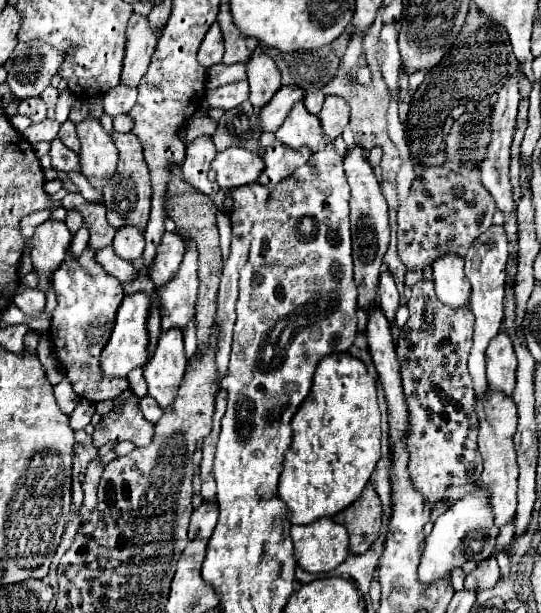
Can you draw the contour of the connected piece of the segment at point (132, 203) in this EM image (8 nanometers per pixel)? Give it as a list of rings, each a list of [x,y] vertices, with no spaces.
[[[113,132],[113,140],[119,150],[119,164],[111,182],[103,190],[107,222],[115,230],[121,230],[125,226],[135,226],[137,230],[145,230],[149,220],[149,208],[151,208],[151,182],[149,182],[149,170],[143,158],[143,150],[139,146],[139,140],[131,132],[129,134]]]

